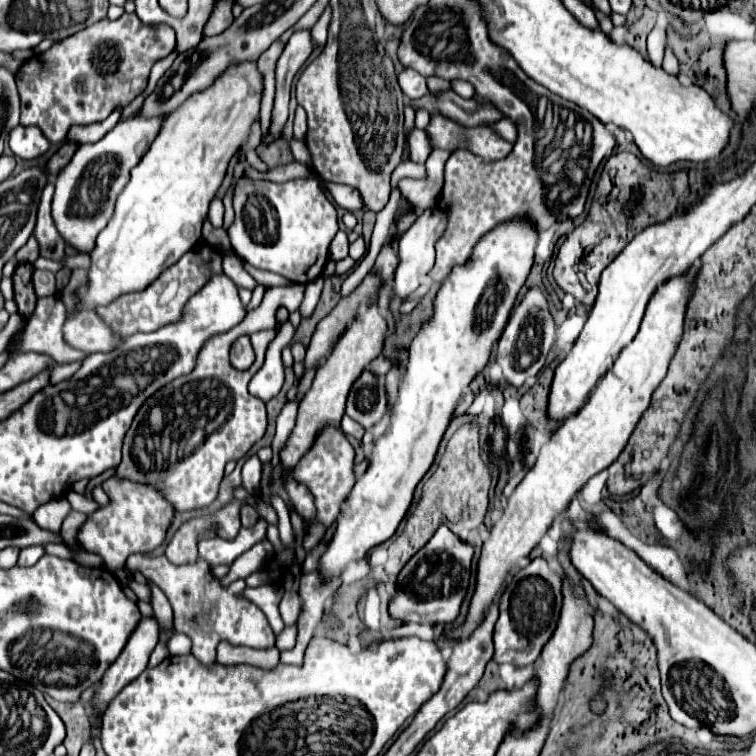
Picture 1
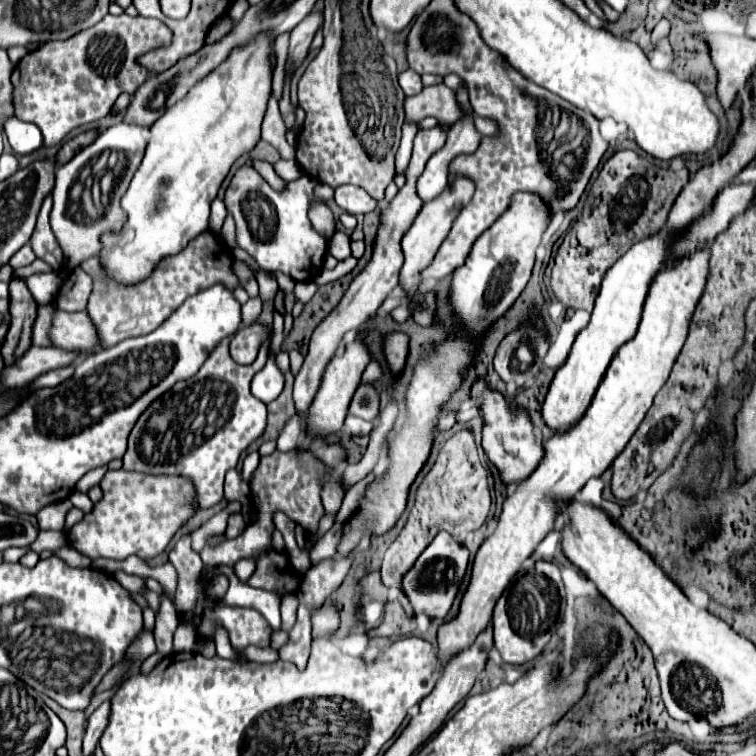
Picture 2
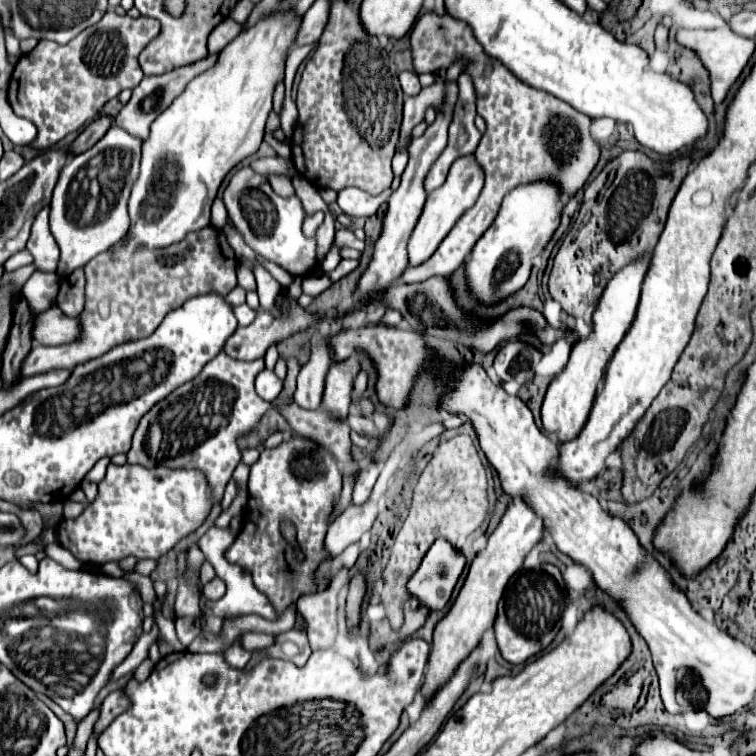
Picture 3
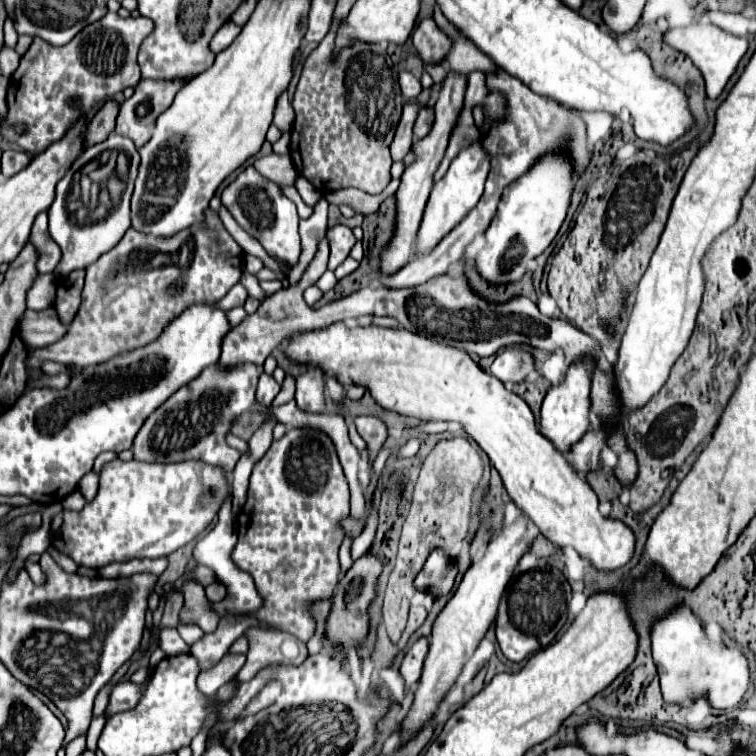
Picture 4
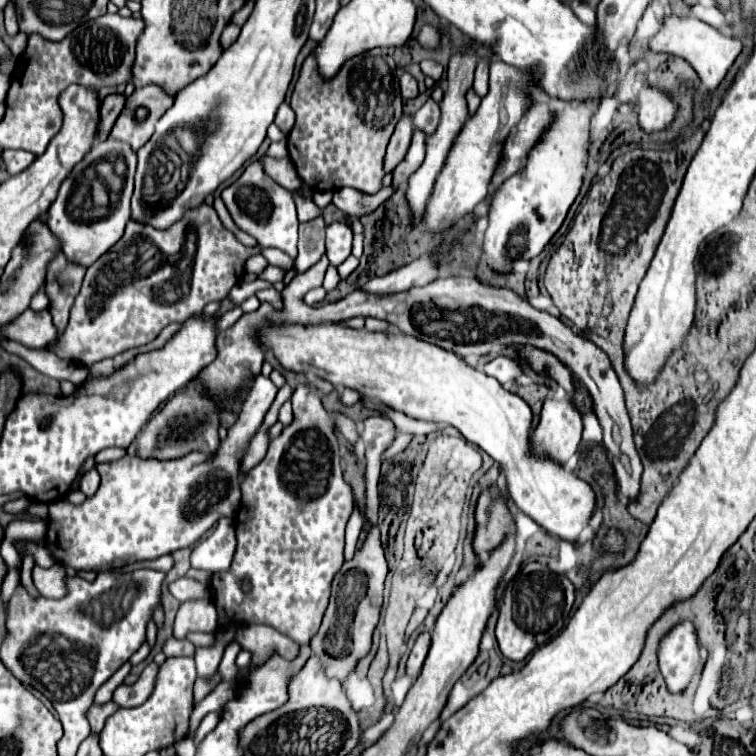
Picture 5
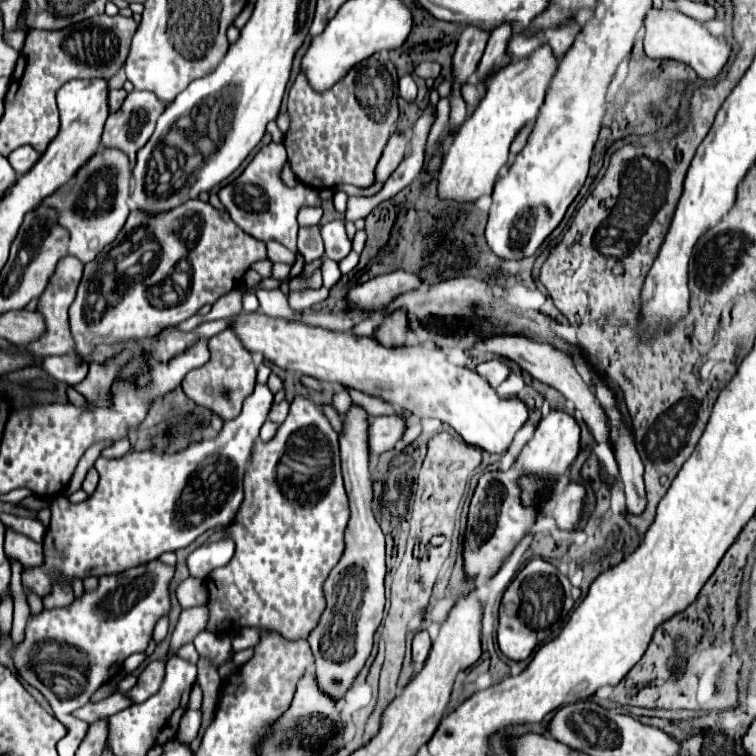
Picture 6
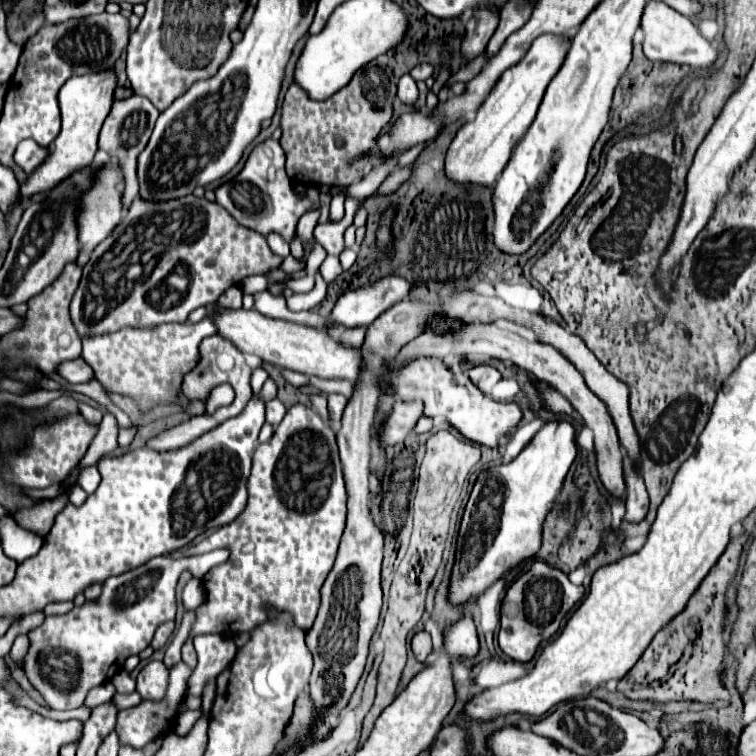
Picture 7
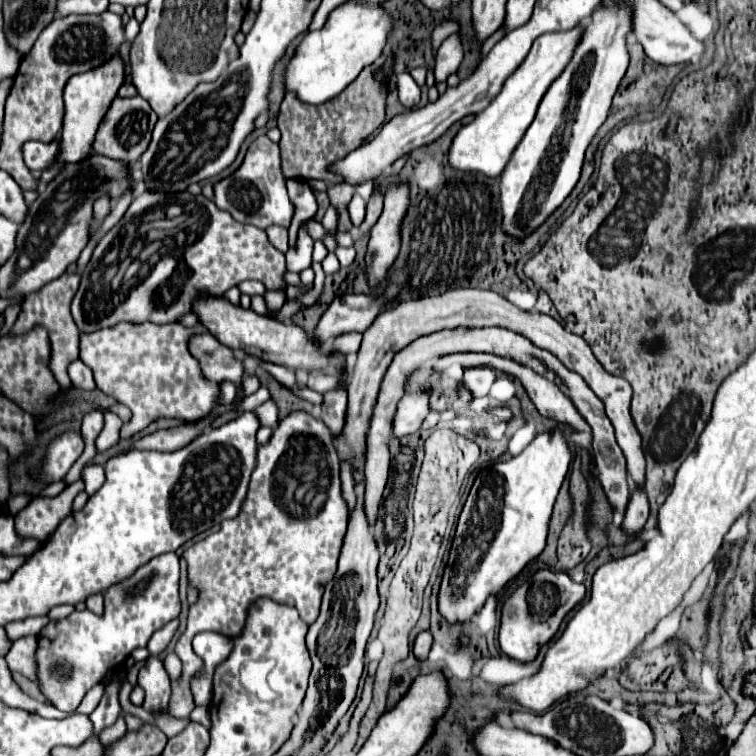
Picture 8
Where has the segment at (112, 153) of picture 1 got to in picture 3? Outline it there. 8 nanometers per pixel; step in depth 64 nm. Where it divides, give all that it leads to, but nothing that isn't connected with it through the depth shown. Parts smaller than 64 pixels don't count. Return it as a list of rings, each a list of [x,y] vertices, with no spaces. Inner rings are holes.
[[[112,126],[106,134],[104,140],[98,140],[90,150],[70,158],[58,178],[58,184],[52,194],[50,202],[50,232],[60,246],[60,264],[58,264],[58,274],[68,276],[72,270],[82,268],[88,260],[92,260],[96,254],[106,252],[110,246],[114,246],[118,240],[122,240],[128,232],[128,210],[126,210],[126,200],[130,196],[130,188],[134,178],[138,176],[140,168],[140,154],[142,154],[142,140],[138,136],[132,136],[128,130],[120,126]],[[92,158],[120,158],[122,164],[110,176],[96,176],[98,178],[98,192],[90,192],[84,184],[90,182],[88,174],[88,164]]]

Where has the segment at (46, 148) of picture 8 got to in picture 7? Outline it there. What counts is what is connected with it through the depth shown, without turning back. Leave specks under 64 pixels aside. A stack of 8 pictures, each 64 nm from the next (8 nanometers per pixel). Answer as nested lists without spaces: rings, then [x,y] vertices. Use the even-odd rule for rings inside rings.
[[[24,140],[18,144],[16,152],[14,152],[14,164],[18,168],[22,168],[26,174],[32,174],[34,168],[40,166],[40,162],[46,158],[48,150],[40,148],[34,140]]]

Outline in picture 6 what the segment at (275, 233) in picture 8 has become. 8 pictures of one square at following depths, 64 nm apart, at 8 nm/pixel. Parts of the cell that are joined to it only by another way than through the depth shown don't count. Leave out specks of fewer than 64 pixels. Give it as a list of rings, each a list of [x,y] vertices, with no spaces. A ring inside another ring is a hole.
[[[266,244],[268,248],[268,260],[274,264],[274,262],[284,262],[284,264],[294,264],[296,262],[296,256],[288,252],[288,248],[284,248],[282,244]]]

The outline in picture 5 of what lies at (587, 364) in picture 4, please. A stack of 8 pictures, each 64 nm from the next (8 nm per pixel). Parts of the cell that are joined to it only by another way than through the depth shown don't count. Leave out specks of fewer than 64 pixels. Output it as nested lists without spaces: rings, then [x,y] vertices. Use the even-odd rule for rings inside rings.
[[[566,394],[548,396],[542,406],[540,424],[532,434],[532,448],[540,456],[566,464],[566,460],[578,452],[582,430],[582,414],[574,400]]]

